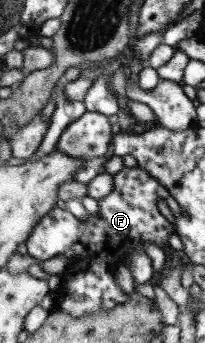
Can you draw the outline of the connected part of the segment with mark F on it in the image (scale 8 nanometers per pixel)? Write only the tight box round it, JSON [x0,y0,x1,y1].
[25,165,181,318]

